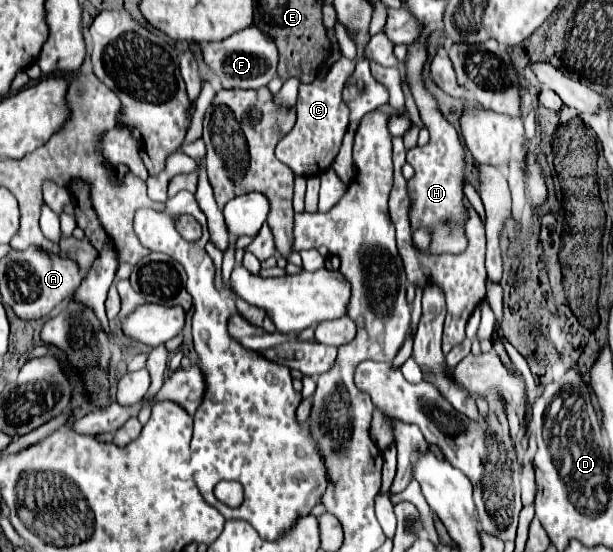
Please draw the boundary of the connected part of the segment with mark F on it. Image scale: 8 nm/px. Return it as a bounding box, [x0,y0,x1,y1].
[201,26,279,90]

